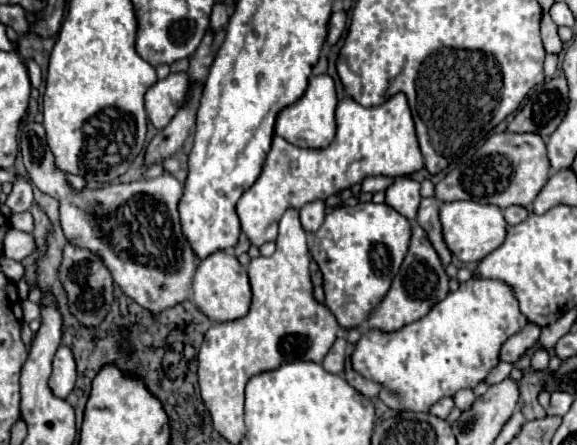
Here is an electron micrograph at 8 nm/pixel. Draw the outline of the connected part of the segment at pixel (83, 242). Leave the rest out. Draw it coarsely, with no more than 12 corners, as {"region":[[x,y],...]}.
{"region":[[24,122],[28,180],[66,238],[150,312],[188,300],[196,254],[170,174],[72,190]]}

